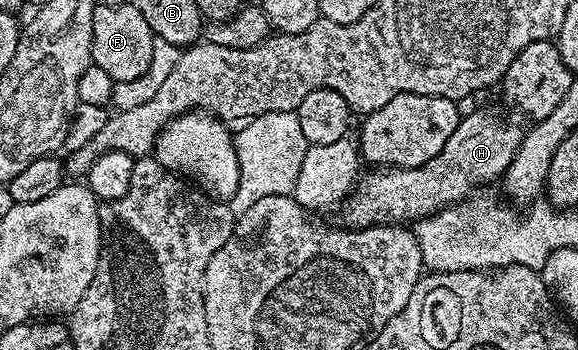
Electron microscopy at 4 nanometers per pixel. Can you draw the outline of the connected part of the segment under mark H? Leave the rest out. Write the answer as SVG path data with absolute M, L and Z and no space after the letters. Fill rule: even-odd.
M474 111L462 116L460 123L451 134L451 139L443 143L443 151L435 155L427 163L419 167L407 167L406 169L382 168L380 171L369 171L369 173L358 180L354 190L344 202L344 223L350 230L372 229L374 227L389 227L394 223L416 223L423 217L430 217L432 213L438 213L440 209L447 209L450 205L464 202L466 198L476 191L480 185L488 181L500 178L509 170L509 164L515 159L515 155L521 146L523 129L517 125L505 125L501 117L493 113L480 113Z

